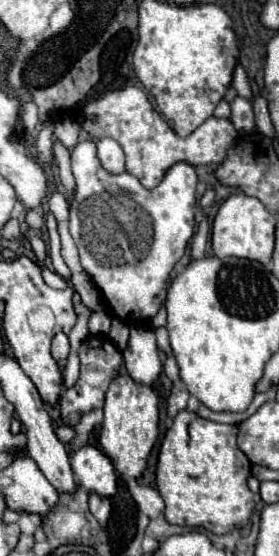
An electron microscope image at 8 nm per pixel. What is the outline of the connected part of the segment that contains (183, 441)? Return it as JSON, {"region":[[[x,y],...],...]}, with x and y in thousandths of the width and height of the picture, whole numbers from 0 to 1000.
{"region":[[[674,736],[645,739],[624,750],[616,768],[595,775],[559,840],[559,876],[595,905],[588,926],[595,937],[620,944],[674,944],[674,948],[738,948],[767,959],[824,959],[832,951],[853,951],[889,941],[896,923],[918,905],[935,899],[928,888],[903,887],[889,879],[885,862],[896,858],[896,829],[846,804],[846,764],[796,764],[746,754],[710,750],[710,743],[688,743]]]}

